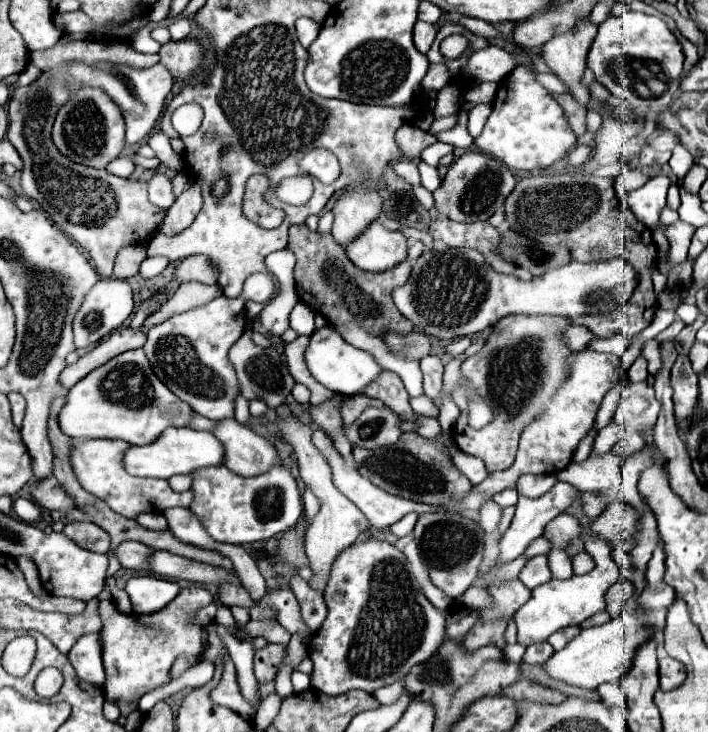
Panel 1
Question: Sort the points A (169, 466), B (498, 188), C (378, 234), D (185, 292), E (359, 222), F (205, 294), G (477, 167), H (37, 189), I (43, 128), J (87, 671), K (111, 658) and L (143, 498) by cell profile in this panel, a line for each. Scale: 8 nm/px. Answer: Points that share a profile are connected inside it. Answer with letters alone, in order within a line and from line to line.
A
B G
C
D F
E
H I
J
K
L

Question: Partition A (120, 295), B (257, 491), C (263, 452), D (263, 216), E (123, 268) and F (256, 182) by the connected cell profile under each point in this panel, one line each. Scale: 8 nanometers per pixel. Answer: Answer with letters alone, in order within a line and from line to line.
A
B
C
D F
E

